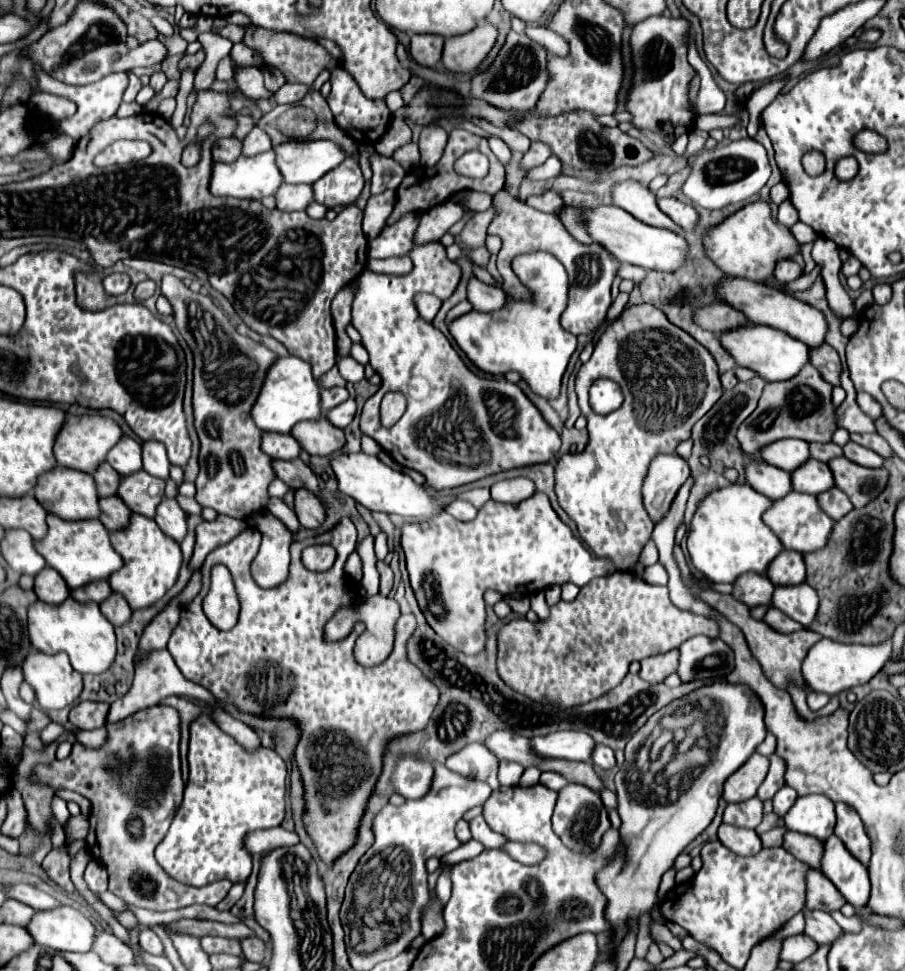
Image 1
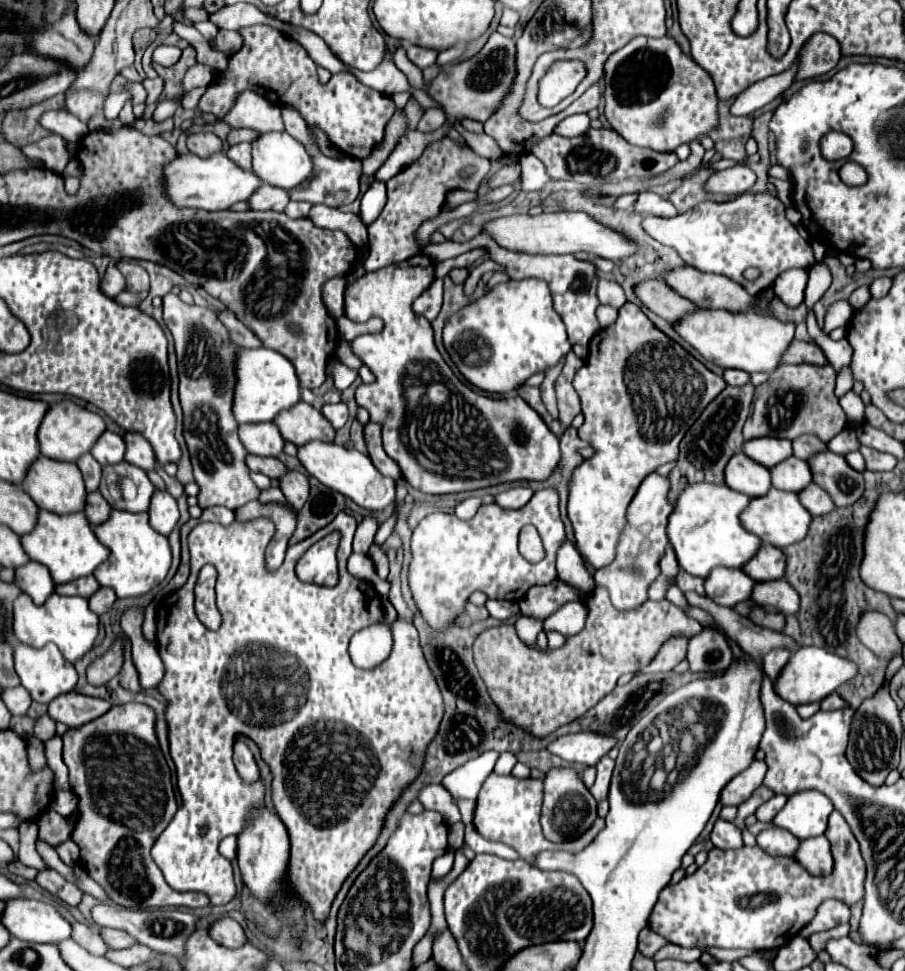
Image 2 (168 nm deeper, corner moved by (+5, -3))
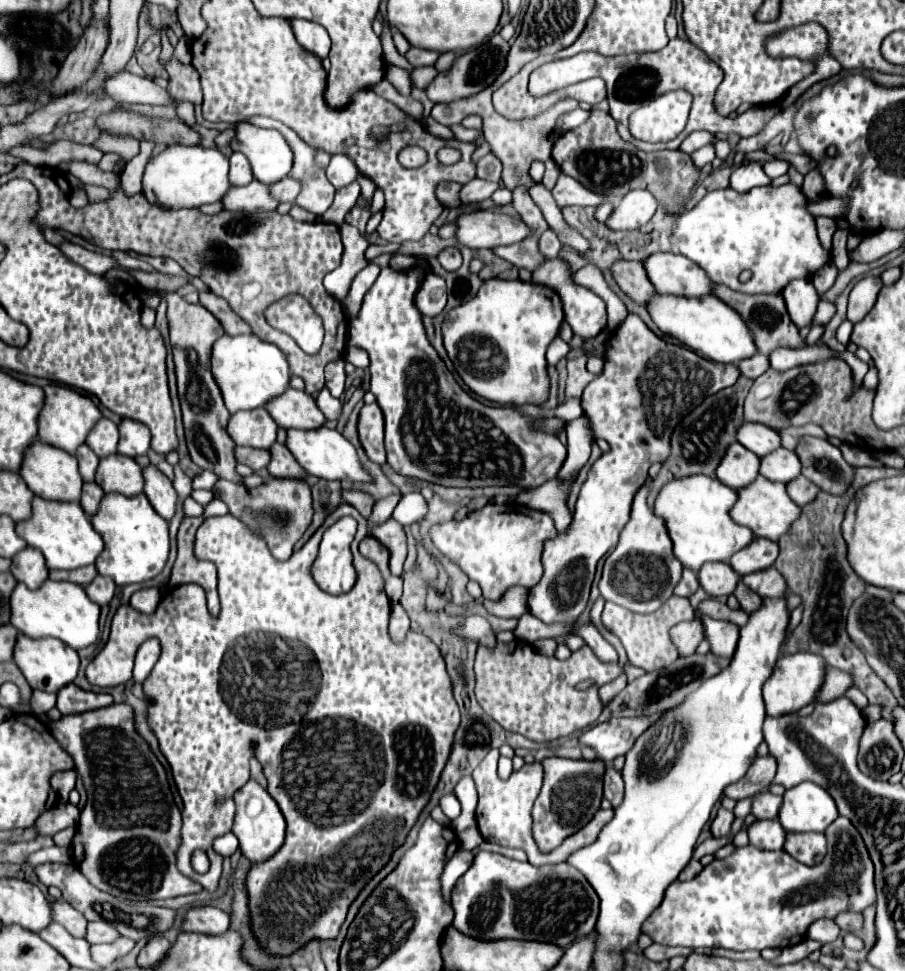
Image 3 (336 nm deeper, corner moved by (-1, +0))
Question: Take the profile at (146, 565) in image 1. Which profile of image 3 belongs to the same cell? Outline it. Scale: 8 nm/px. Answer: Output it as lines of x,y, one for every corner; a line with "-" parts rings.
106,494
100,502
98,514
90,518
94,530
104,540
104,552
96,558
96,570
102,576
112,578
118,586
148,582
158,576
168,560
168,522
150,506
142,496

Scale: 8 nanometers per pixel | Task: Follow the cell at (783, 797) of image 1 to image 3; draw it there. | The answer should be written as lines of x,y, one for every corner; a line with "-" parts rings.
770,790
756,794
752,800
752,814
762,820
762,818
776,818
782,806
782,796
774,796

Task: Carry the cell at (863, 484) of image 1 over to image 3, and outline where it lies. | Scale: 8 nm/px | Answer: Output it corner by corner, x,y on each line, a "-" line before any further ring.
804,436
796,446
802,464
802,476
812,480
820,490
842,494
854,478
854,468
842,458
842,452
828,440

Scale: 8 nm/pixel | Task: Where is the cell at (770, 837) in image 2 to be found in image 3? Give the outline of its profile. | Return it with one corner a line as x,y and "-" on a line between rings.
756,820
748,826
750,844
764,850
780,850
786,840
786,830
778,820

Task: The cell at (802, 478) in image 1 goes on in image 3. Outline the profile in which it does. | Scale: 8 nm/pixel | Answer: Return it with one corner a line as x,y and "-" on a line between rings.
778,448
776,452
760,458
760,474
772,482
790,482
800,476
800,460
792,450

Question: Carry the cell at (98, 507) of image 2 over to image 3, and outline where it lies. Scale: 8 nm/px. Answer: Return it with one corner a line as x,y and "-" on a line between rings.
84,482
80,506
84,508
84,512
88,516
94,516
98,512
98,504
100,504
102,496
104,496
104,492
102,492
102,488
96,482

